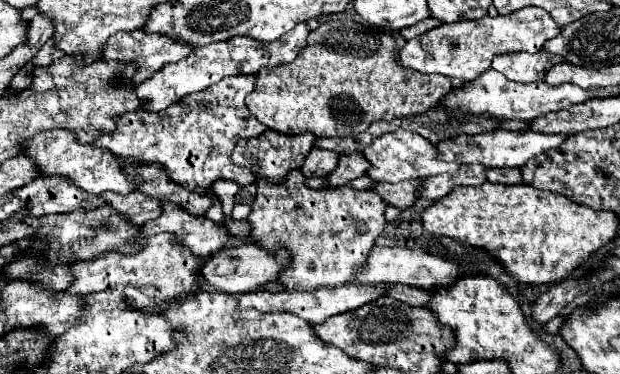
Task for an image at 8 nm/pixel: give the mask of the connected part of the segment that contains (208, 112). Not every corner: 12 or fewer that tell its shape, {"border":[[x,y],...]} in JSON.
{"border":[[255,76],[223,78],[159,114],[115,118],[91,146],[157,164],[187,190],[252,184],[231,162],[265,130],[243,102]]}

